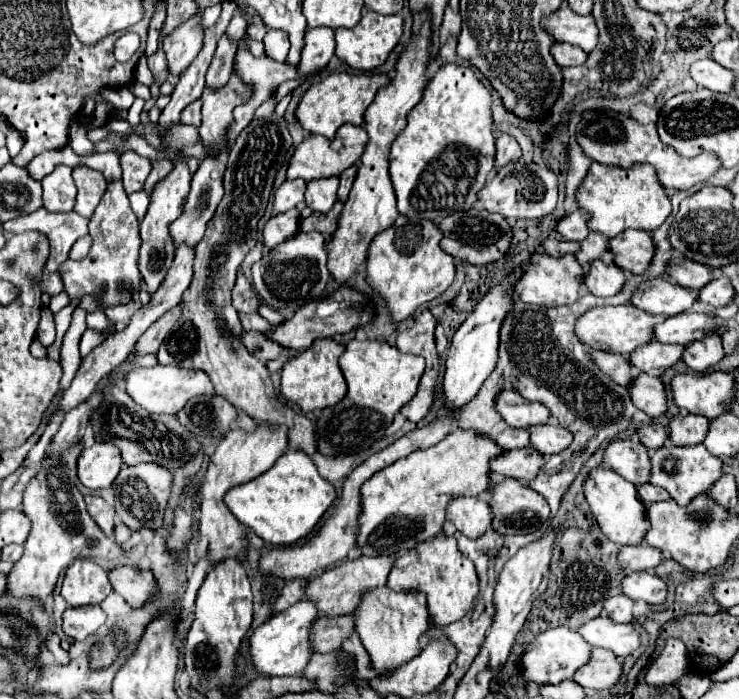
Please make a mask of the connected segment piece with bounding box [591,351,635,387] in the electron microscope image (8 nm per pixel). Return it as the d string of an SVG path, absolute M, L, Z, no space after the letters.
M593 351L593 361L597 363L597 367L609 375L615 383L621 383L625 387L631 385L631 379L635 379L635 371L631 371L631 365L627 363L627 359L623 355L615 355L615 353L607 353L607 351Z

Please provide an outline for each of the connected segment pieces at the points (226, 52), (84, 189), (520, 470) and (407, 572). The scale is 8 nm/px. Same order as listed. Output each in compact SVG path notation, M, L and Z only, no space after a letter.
M223 35L217 43L217 51L213 55L213 61L207 69L207 77L205 77L205 85L211 89L219 89L223 87L223 83L227 83L227 79L233 73L233 57L235 57L237 45L231 43L227 39L227 35Z
M77 167L73 169L73 181L77 185L77 203L75 211L87 219L91 219L95 207L99 205L103 191L107 189L107 183L99 171L87 169L87 167Z
M523 447L523 449L505 451L505 455L501 455L499 459L493 459L491 471L503 477L513 477L521 483L531 483L531 479L535 479L543 463L545 463L545 457L539 455L539 451L535 451L533 447Z
M437 535L425 543L419 543L415 549L401 555L387 579L391 591L419 591L427 595L427 605L431 621L435 625L449 625L465 617L477 595L479 595L479 577L473 563L457 549L455 537Z

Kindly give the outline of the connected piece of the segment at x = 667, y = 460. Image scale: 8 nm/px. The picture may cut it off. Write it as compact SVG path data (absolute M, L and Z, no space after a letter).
M665 443L665 447L657 449L651 455L651 465L653 465L653 471L649 481L653 485L667 489L679 505L691 503L691 499L695 499L697 495L705 495L707 491L711 491L715 481L723 475L723 461L711 455L703 445L675 447L673 443Z

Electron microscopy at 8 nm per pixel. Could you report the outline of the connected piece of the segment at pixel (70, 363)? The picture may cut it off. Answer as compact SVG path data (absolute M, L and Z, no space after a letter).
M77 307L73 311L73 321L71 321L71 327L67 329L65 333L65 339L63 339L63 345L61 345L61 367L63 367L63 377L61 377L61 385L59 385L59 391L55 395L55 399L59 399L59 395L63 391L67 391L67 387L71 385L71 379L75 377L75 371L79 369L79 363L81 363L81 357L79 357L79 339L83 335L83 331L87 329L85 325L85 311L81 307Z

